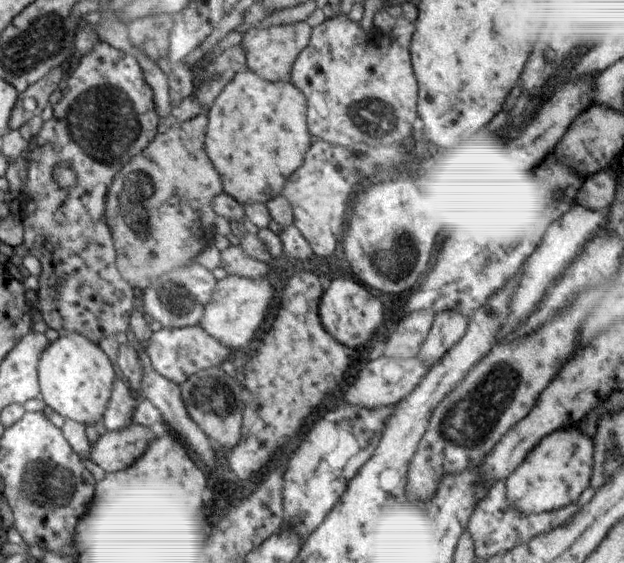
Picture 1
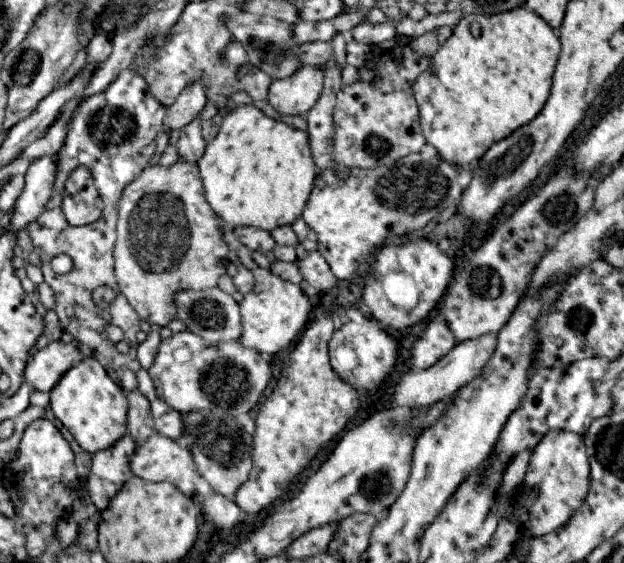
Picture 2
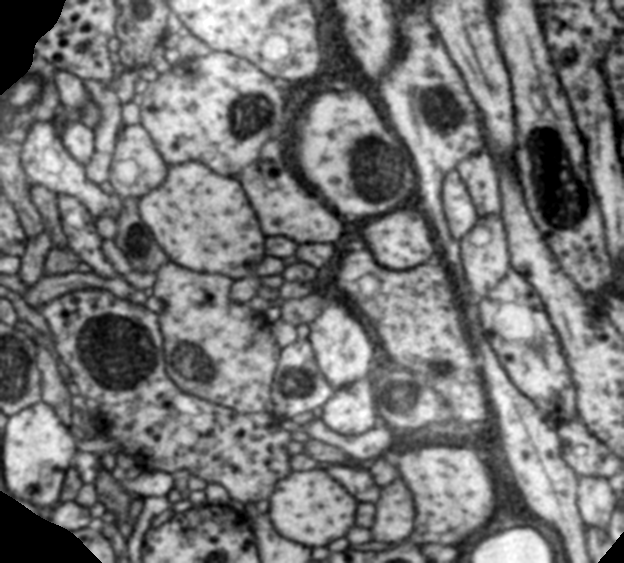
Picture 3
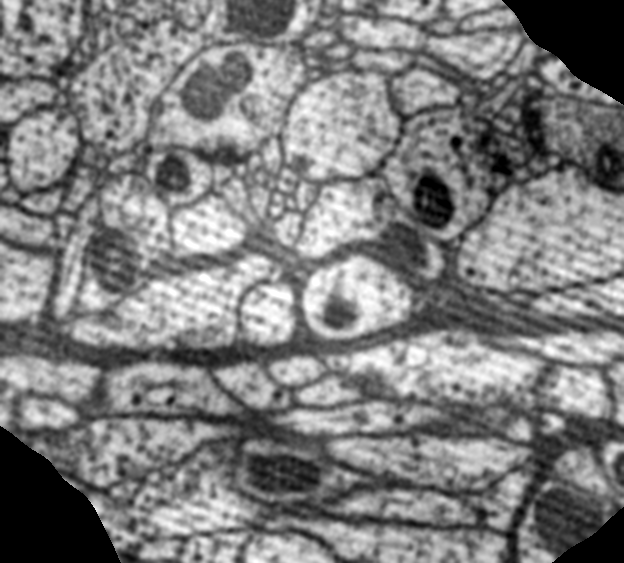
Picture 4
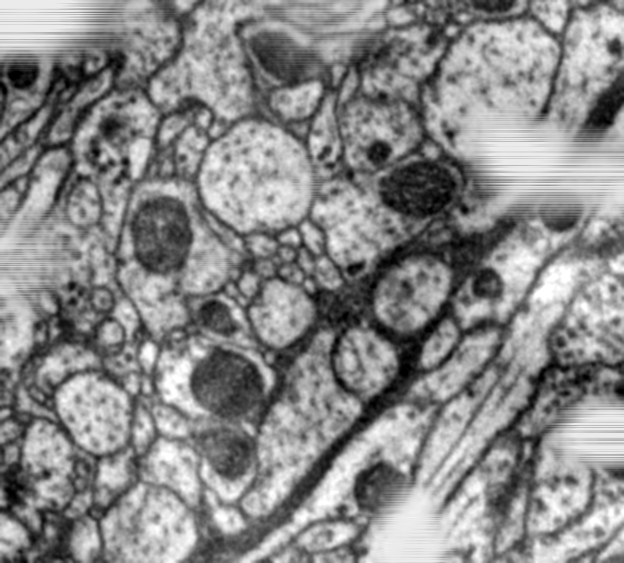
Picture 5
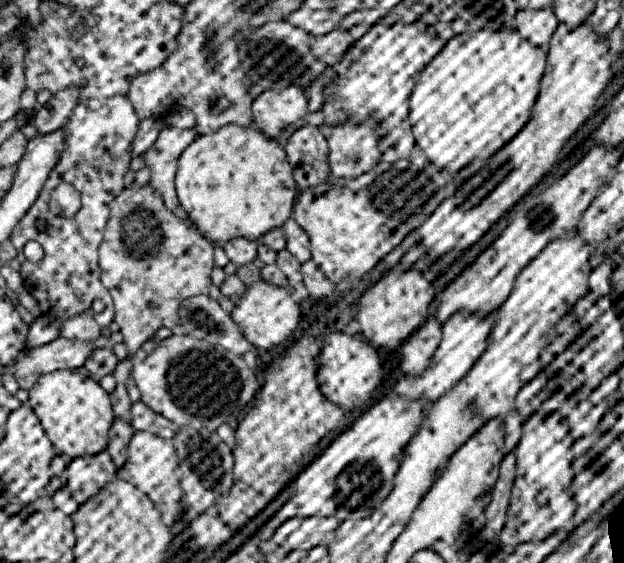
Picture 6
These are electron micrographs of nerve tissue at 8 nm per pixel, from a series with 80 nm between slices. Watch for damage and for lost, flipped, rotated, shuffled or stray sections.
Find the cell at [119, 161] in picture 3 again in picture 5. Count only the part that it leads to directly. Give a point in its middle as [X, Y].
[297, 102]

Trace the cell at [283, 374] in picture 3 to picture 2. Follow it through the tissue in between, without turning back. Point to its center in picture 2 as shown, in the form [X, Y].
[213, 314]

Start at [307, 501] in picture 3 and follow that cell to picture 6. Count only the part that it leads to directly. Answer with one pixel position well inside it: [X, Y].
[76, 413]

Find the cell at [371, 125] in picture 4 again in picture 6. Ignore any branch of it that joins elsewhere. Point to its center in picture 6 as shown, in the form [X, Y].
[235, 184]

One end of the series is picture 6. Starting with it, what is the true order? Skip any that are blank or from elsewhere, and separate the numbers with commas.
6, 5, 2, 4, 1, 3

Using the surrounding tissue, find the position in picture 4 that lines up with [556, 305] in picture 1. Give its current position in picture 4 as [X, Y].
[409, 461]

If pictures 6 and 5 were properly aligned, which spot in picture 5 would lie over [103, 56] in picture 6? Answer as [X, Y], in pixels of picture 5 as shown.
[120, 60]

